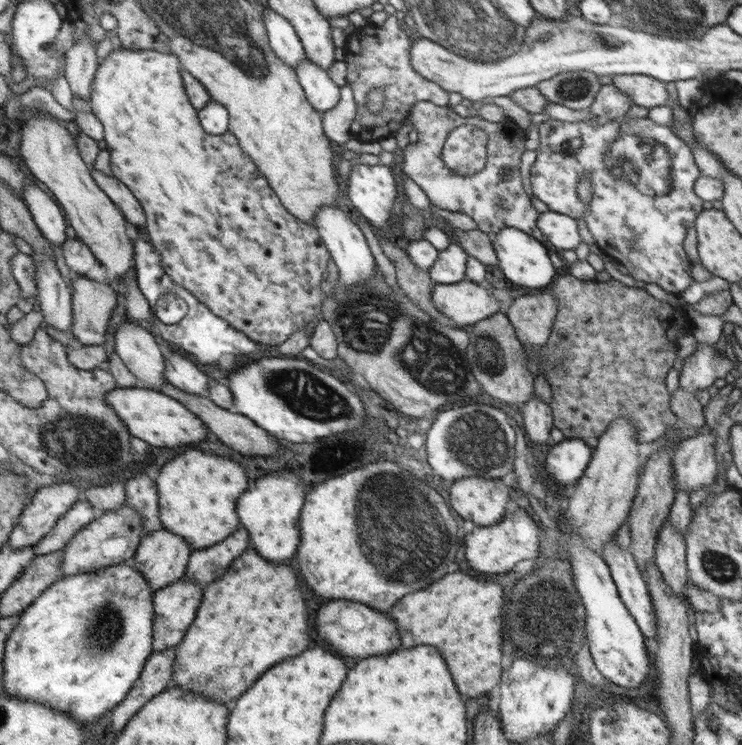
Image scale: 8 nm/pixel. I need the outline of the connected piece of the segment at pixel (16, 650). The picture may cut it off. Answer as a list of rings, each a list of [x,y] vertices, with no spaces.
[[[130,559],[119,565],[112,565],[105,569],[93,572],[84,573],[74,576],[64,576],[58,582],[55,582],[28,610],[22,613],[22,620],[10,637],[7,645],[7,653],[5,661],[5,692],[11,697],[38,701],[54,708],[63,710],[65,713],[73,714],[82,726],[90,726],[90,722],[98,722],[100,716],[104,716],[108,710],[116,708],[122,704],[132,689],[136,686],[140,672],[144,668],[148,656],[152,654],[153,641],[153,618],[154,606],[152,606],[152,587],[145,579],[145,575],[141,573],[137,562]]]

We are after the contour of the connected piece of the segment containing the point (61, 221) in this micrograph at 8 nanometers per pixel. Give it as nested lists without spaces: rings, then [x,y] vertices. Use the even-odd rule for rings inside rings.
[[[28,183],[25,186],[25,198],[46,238],[49,238],[52,244],[58,244],[64,248],[65,242],[69,239],[69,218],[65,210],[62,210],[61,204],[34,183]]]

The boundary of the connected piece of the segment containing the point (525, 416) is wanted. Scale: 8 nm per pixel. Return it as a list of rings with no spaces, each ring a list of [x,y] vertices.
[[[534,395],[530,402],[523,404],[521,411],[526,438],[534,446],[541,446],[550,438],[551,431],[556,426],[551,405]]]

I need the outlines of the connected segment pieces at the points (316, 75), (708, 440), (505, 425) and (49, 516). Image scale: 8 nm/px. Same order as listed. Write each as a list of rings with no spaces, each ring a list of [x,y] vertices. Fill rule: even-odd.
[[[307,57],[300,61],[295,70],[306,98],[318,111],[326,112],[336,106],[341,88],[328,77],[327,70]]]
[[[707,424],[698,428],[695,438],[682,439],[673,452],[677,485],[690,494],[702,486],[716,482],[716,435]]]
[[[470,404],[440,412],[428,430],[425,449],[427,462],[436,478],[458,480],[466,477],[502,479],[514,470],[515,433],[504,411],[488,404]]]
[[[70,482],[48,484],[37,491],[33,503],[25,510],[10,539],[10,546],[24,549],[49,537],[65,514],[80,500],[80,486]]]

